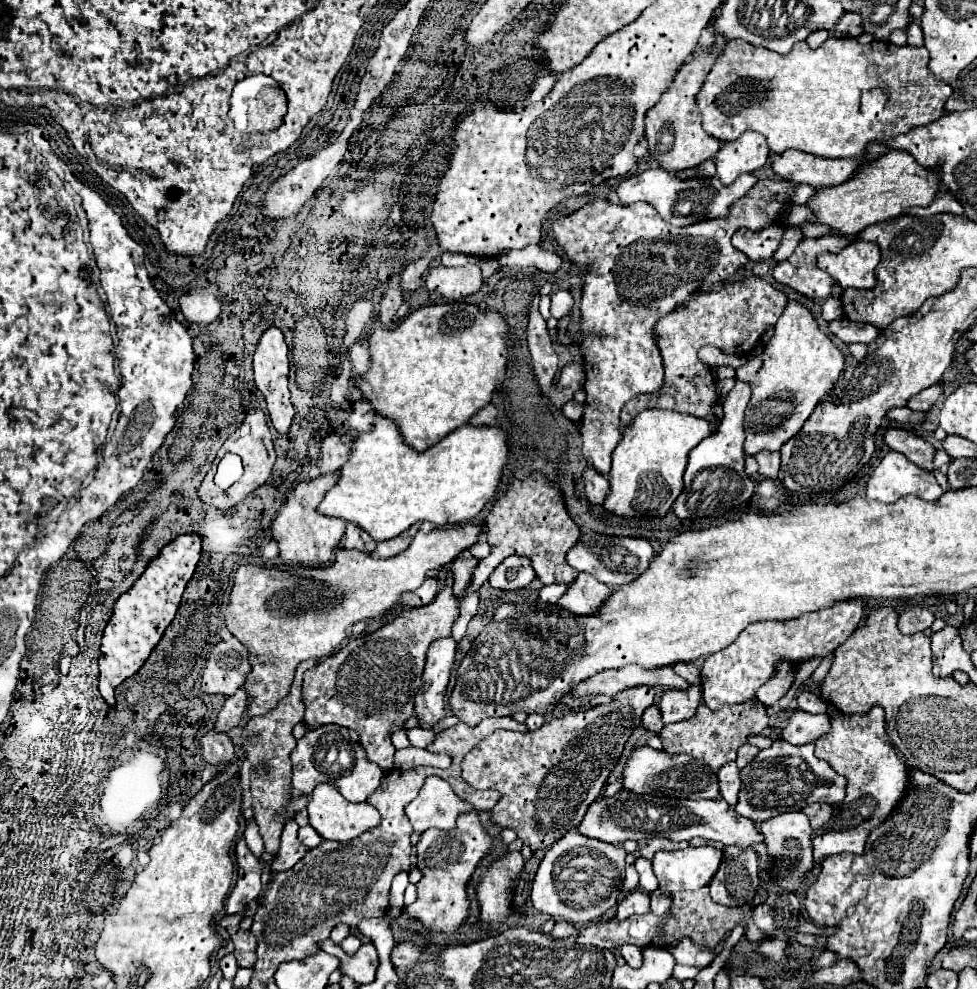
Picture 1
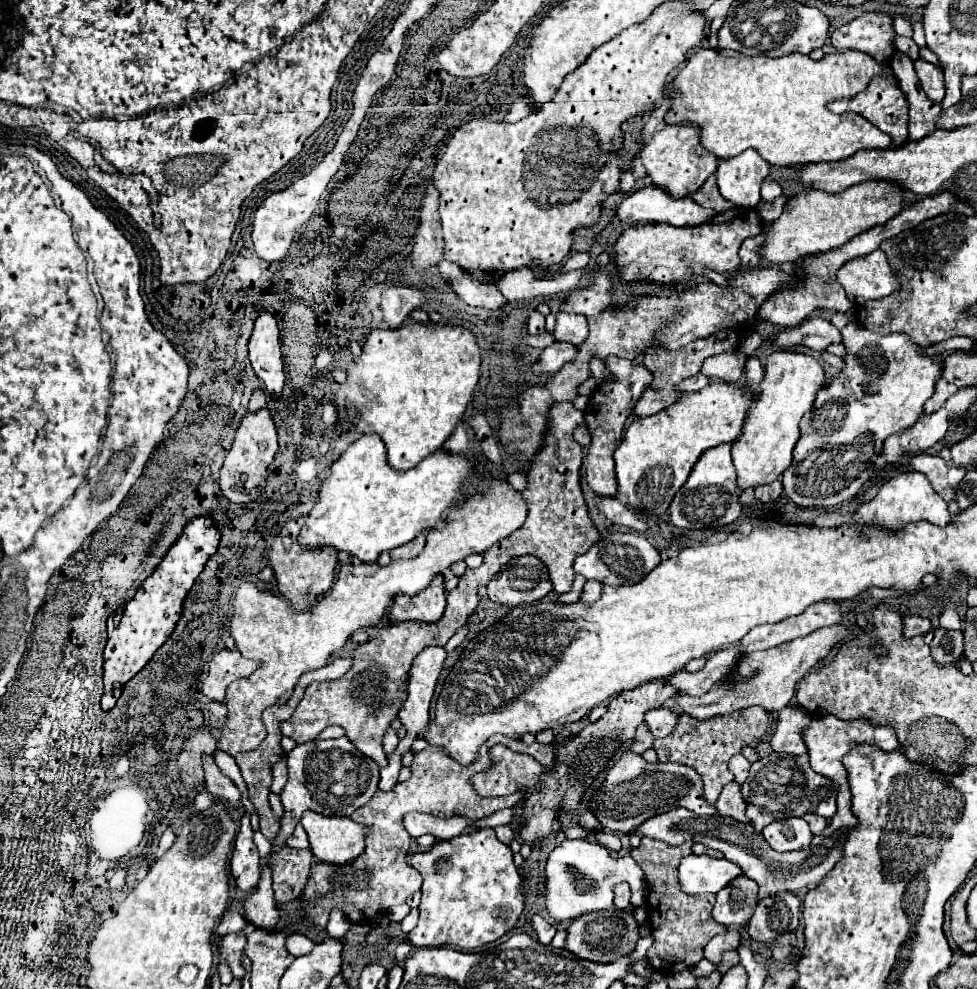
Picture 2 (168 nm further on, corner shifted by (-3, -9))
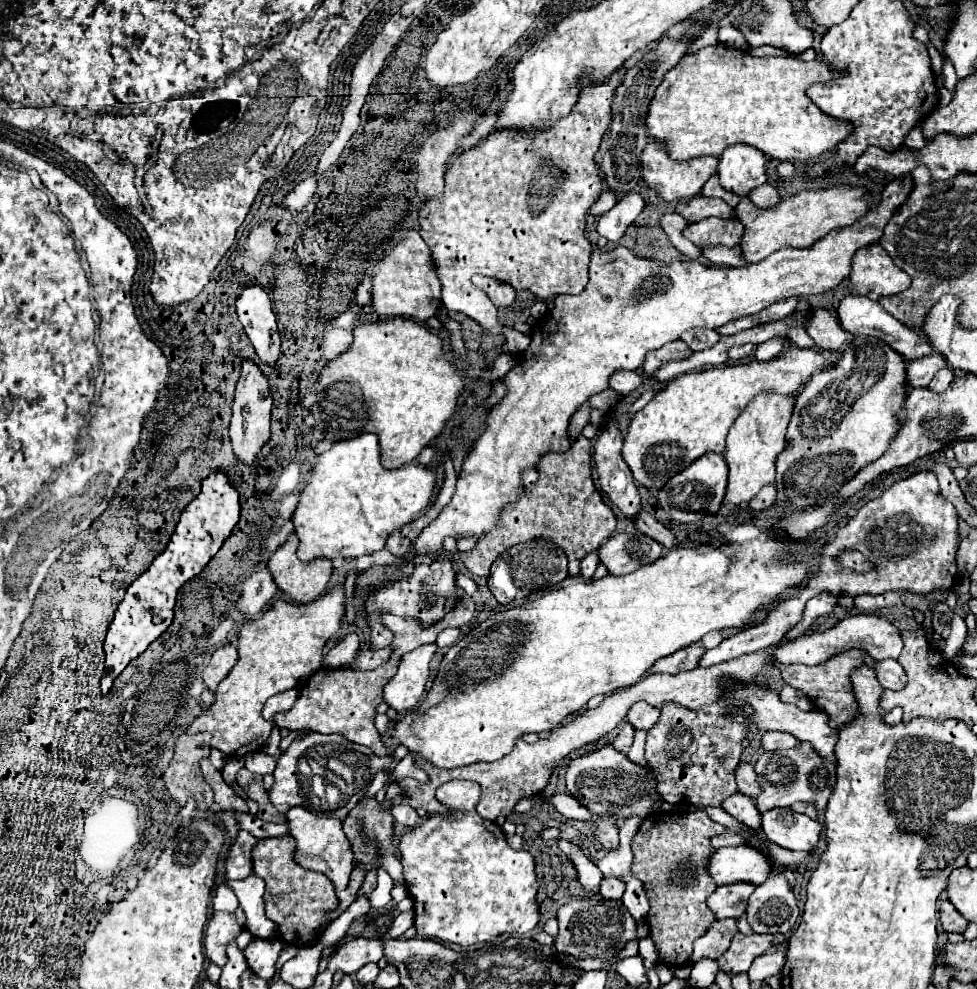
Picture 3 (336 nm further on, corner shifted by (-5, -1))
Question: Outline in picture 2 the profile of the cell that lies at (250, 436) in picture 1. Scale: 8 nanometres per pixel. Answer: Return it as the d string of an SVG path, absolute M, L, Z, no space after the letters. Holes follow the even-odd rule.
M256 389L252 399L250 399L248 413L244 415L240 427L236 429L234 443L232 443L230 451L226 453L226 461L220 469L220 479L218 479L220 493L234 505L246 505L246 503L254 501L256 497L260 497L260 493L266 487L268 467L274 461L276 451L278 451L276 427L274 427L274 421L270 417L270 411L266 407L264 393L260 389Z

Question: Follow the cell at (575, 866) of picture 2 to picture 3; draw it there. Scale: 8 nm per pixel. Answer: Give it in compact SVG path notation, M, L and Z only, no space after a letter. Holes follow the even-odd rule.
M568 843L562 845L562 851L564 851L564 853L570 857L570 861L576 865L576 869L578 869L578 881L584 885L584 889L588 889L588 891L598 889L598 887L600 887L600 881L602 881L600 869L598 869L592 861L588 861L588 859L582 855L580 849L576 849L576 847L568 845Z

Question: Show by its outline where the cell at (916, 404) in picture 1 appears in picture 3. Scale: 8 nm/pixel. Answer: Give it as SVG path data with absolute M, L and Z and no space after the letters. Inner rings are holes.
M940 369L940 371L934 375L934 379L930 381L928 389L932 389L932 391L938 391L938 393L940 393L940 391L948 389L948 385L950 385L952 377L954 377L952 369Z

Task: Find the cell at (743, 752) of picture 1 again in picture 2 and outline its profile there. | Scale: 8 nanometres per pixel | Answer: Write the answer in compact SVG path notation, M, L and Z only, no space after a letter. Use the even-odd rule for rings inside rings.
M738 753L738 755L734 755L734 757L730 759L730 771L734 773L734 781L736 781L736 783L742 785L742 783L746 781L750 765L752 765L752 763L750 763L742 753Z

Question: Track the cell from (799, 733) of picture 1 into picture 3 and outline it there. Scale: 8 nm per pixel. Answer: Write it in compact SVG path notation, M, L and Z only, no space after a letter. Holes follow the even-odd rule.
M768 731L762 735L762 749L764 751L778 751L778 749L788 749L796 747L798 739L792 737L790 733L778 733L778 731Z

